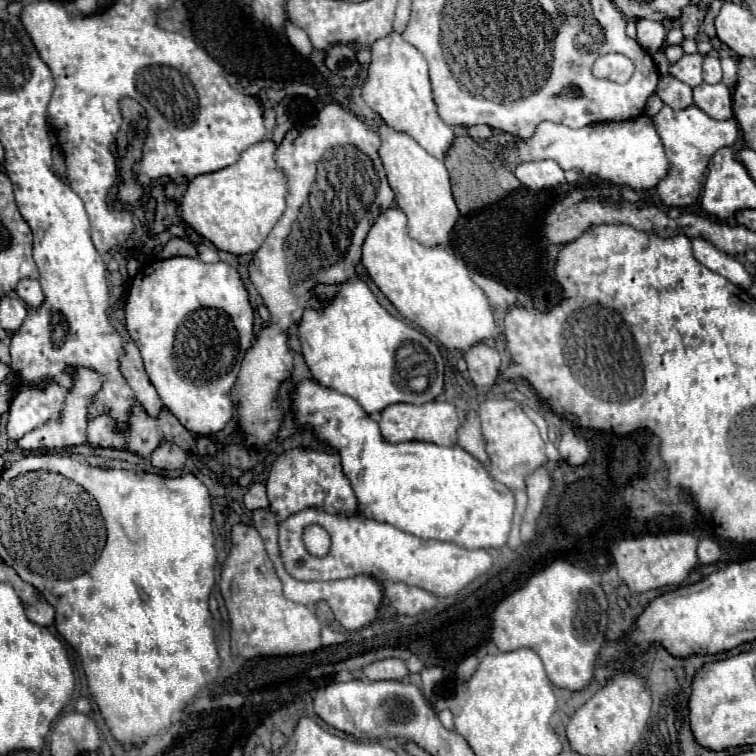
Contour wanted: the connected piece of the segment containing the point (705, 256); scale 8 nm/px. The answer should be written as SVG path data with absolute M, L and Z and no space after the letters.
M693 237L691 245L693 245L693 257L701 265L705 265L707 269L723 275L725 279L729 279L735 285L739 285L743 289L749 289L751 275L747 273L743 263L739 263L733 255L717 249L711 241L707 241L703 237Z

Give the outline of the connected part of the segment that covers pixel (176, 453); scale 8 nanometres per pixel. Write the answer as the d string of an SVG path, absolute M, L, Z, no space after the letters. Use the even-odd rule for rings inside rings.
M163 443L151 453L153 467L161 471L181 471L185 467L185 461L187 461L187 455L177 445L171 445L171 443Z

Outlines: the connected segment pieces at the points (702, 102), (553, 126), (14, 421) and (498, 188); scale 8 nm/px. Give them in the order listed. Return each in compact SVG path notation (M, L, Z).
M701 83L693 87L695 105L705 111L711 119L731 119L733 117L733 95L725 83Z
M647 113L629 121L595 123L583 129L569 129L565 125L545 121L537 127L531 139L521 141L517 147L507 145L505 159L511 163L553 159L561 165L561 169L575 169L585 175L599 175L601 179L607 179L611 183L629 185L635 191L649 191L657 187L657 183L665 175L669 175L669 159L665 155L665 147L661 145L661 137L657 133L653 117Z
M45 377L41 385L29 385L25 381L19 381L9 405L9 439L19 441L25 433L45 425L45 421L61 417L67 393L69 391L63 385L57 385L53 377Z
M457 135L453 139L451 147L445 153L445 167L449 169L455 203L463 215L497 203L499 199L503 199L505 195L509 195L513 189L517 189L521 185L519 179L513 175L513 171L507 169L507 165L499 159L499 155L495 151L481 147L469 135Z

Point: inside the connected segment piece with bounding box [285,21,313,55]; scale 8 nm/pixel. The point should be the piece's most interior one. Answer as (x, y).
(297, 37)

